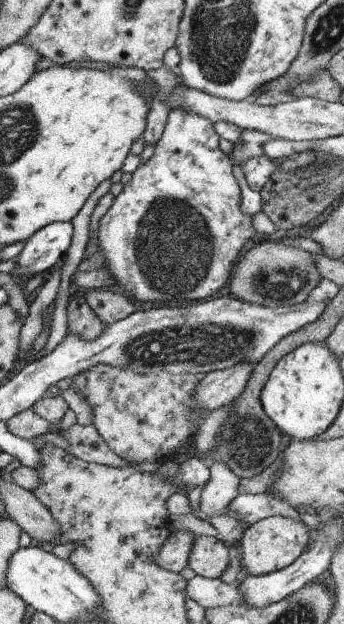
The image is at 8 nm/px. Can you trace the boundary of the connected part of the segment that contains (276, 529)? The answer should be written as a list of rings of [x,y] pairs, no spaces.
[[[270,516],[246,526],[242,532],[242,563],[246,567],[246,575],[266,575],[288,567],[294,563],[310,543],[307,525],[296,519],[283,516]]]

